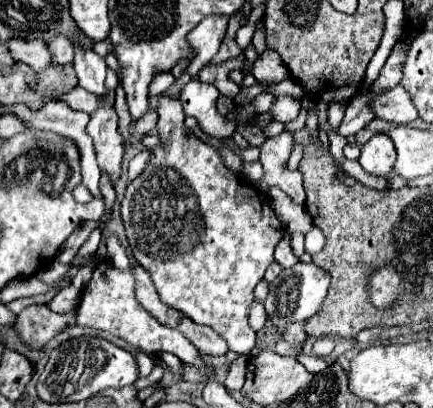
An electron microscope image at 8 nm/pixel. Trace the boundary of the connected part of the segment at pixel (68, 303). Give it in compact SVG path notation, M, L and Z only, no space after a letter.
M67 285L55 293L55 297L47 303L47 307L55 313L69 313L73 307L77 307L77 303L79 303L79 291L73 285Z

